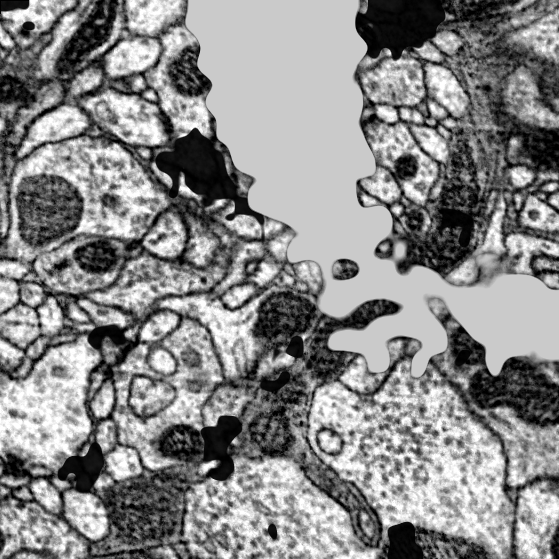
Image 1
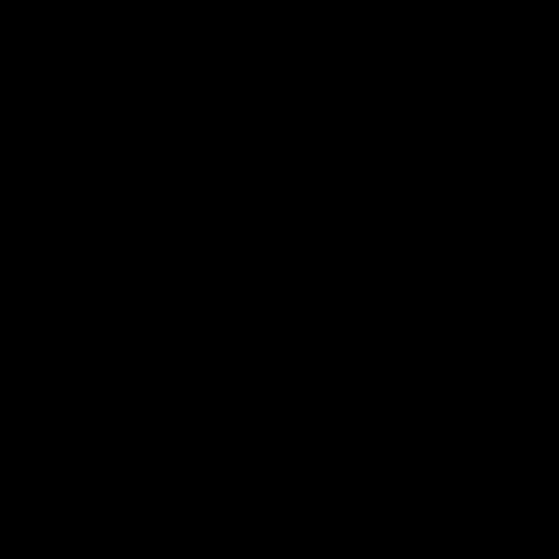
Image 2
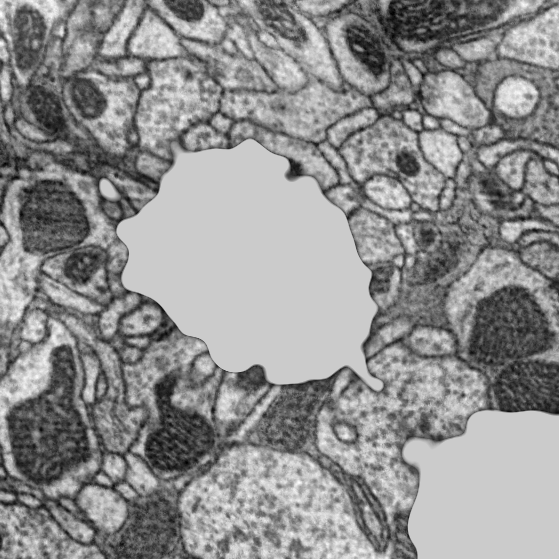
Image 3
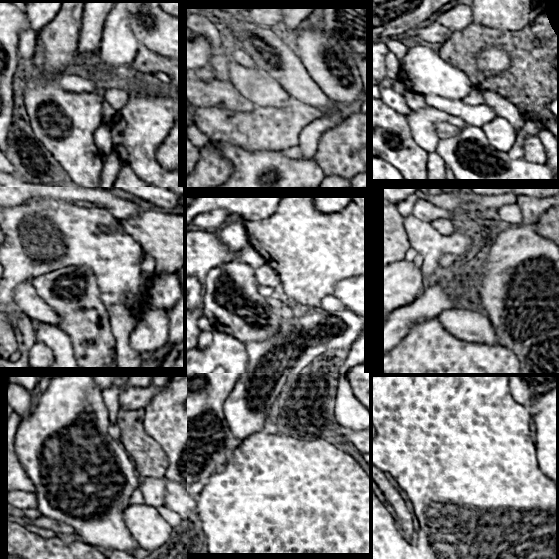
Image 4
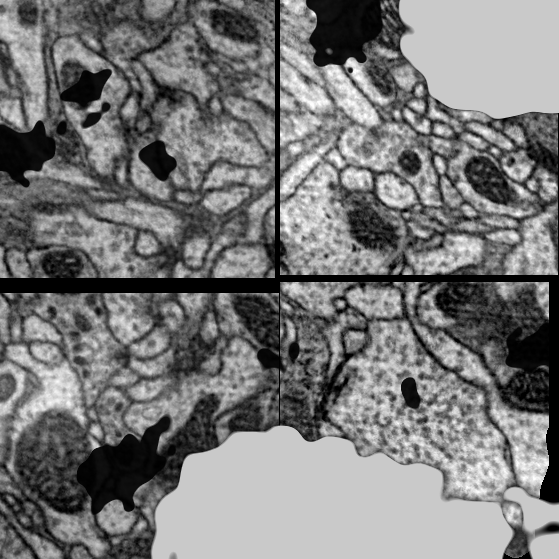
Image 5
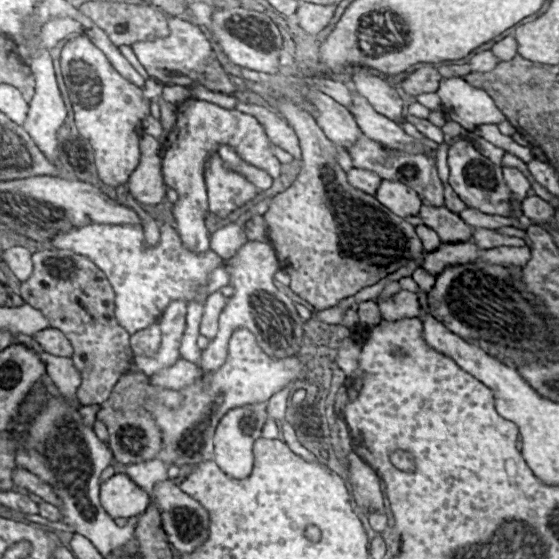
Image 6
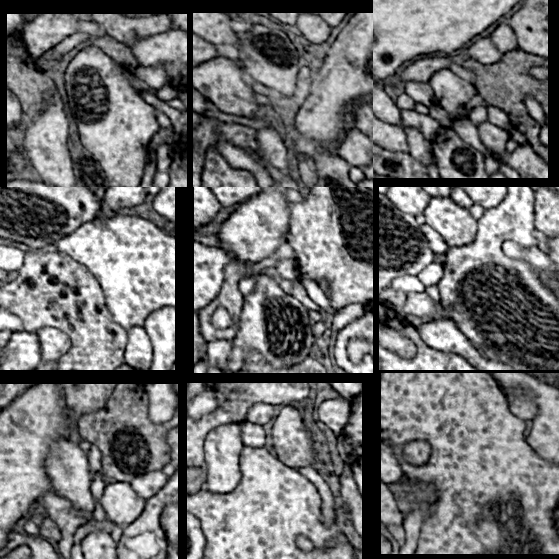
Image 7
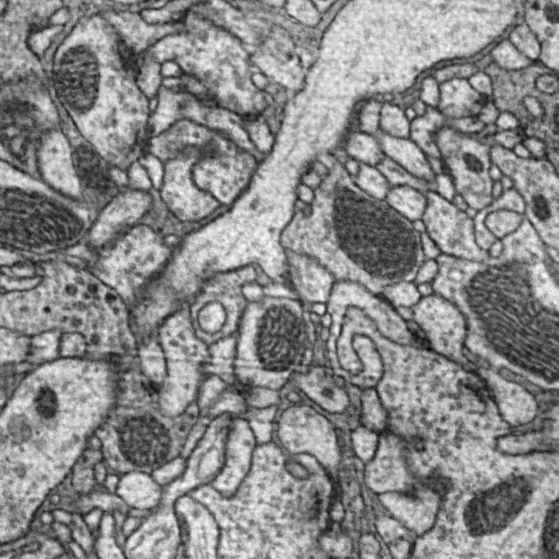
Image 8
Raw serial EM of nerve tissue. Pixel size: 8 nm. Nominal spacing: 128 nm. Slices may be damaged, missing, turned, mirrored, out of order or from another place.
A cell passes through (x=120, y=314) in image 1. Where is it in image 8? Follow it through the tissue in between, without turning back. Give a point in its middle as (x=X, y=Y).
(x=151, y=360)

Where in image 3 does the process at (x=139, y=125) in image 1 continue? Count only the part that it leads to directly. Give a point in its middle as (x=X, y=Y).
(x=106, y=108)

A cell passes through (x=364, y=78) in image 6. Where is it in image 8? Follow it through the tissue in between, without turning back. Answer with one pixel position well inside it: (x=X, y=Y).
(x=393, y=120)

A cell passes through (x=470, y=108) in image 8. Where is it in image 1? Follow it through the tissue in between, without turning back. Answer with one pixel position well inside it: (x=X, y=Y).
(x=441, y=84)

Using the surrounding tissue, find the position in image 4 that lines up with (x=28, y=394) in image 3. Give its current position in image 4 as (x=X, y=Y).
(x=51, y=427)

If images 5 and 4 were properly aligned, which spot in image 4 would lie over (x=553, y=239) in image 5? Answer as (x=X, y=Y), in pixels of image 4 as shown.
(x=558, y=213)

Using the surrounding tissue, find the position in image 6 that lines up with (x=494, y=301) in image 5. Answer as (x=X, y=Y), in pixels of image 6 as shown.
(x=504, y=299)

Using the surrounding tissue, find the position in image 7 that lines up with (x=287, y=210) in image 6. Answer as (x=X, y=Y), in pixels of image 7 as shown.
(x=294, y=210)

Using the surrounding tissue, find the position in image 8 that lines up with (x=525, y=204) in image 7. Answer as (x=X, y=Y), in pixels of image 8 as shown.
(x=519, y=207)

